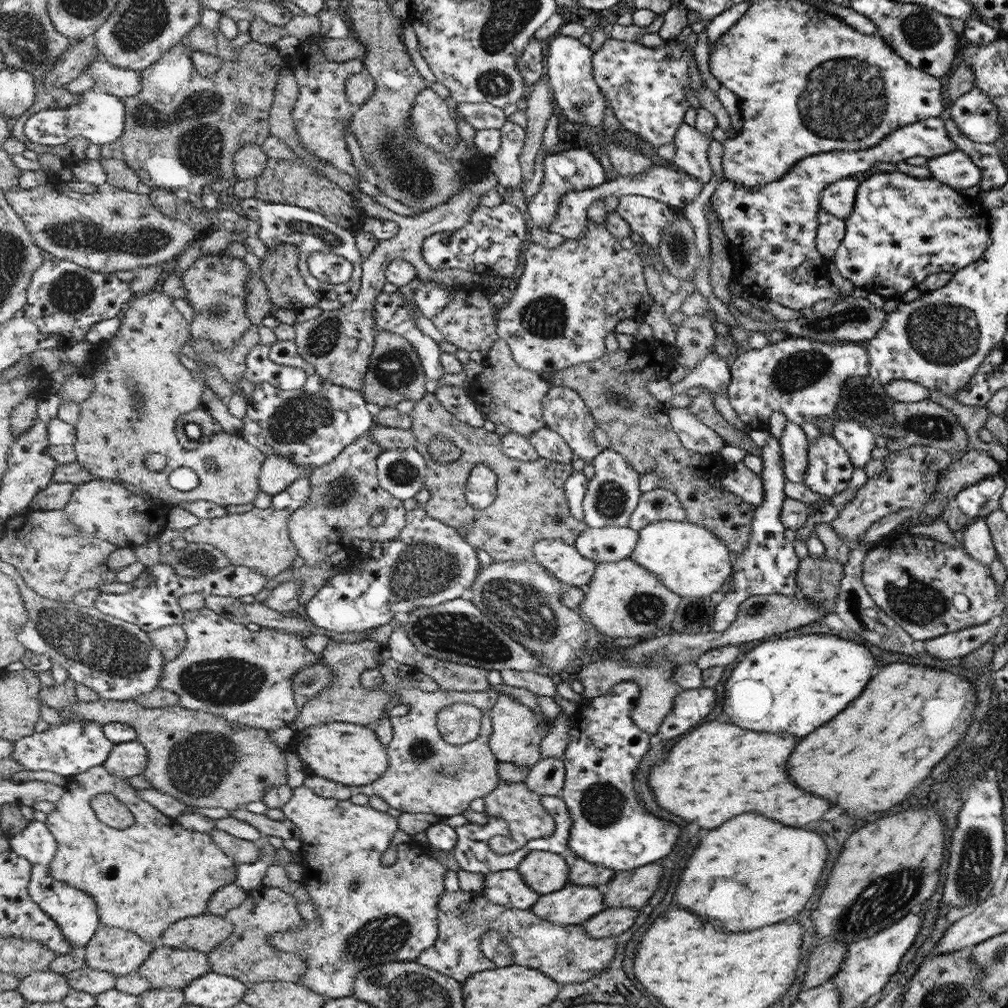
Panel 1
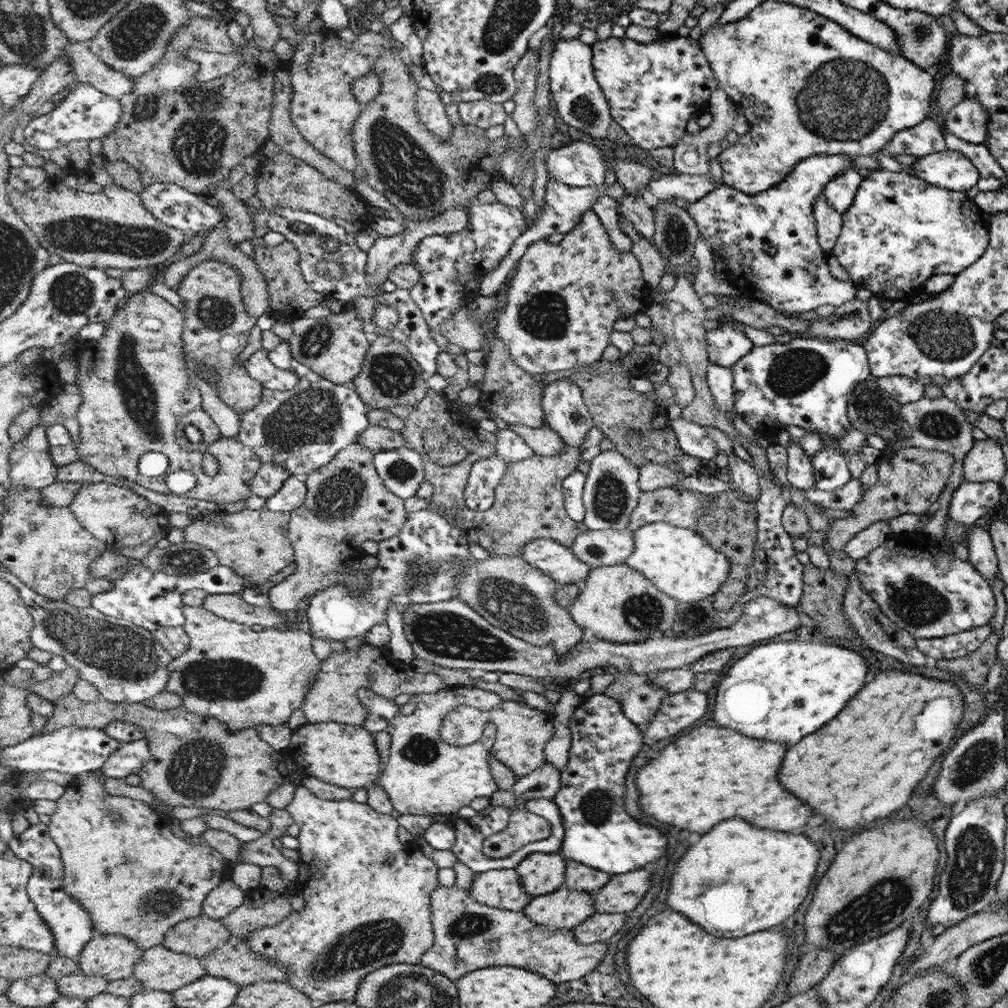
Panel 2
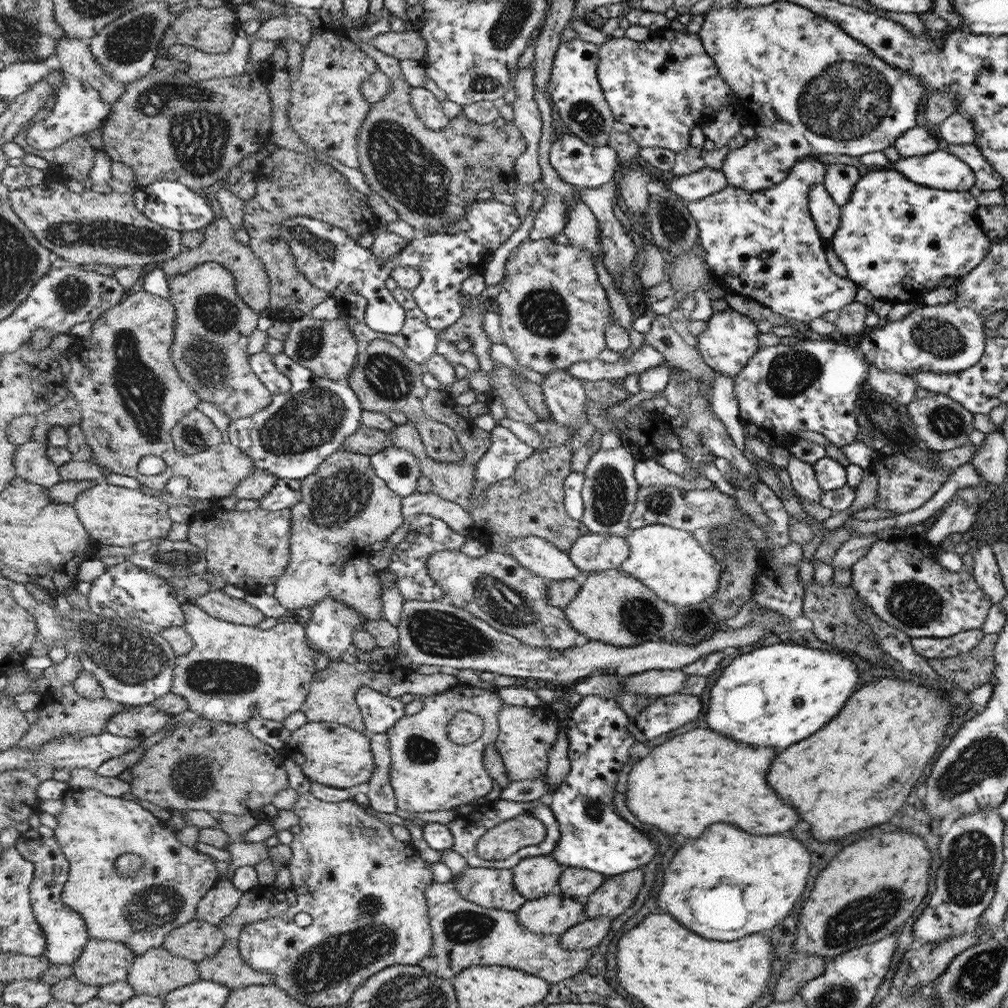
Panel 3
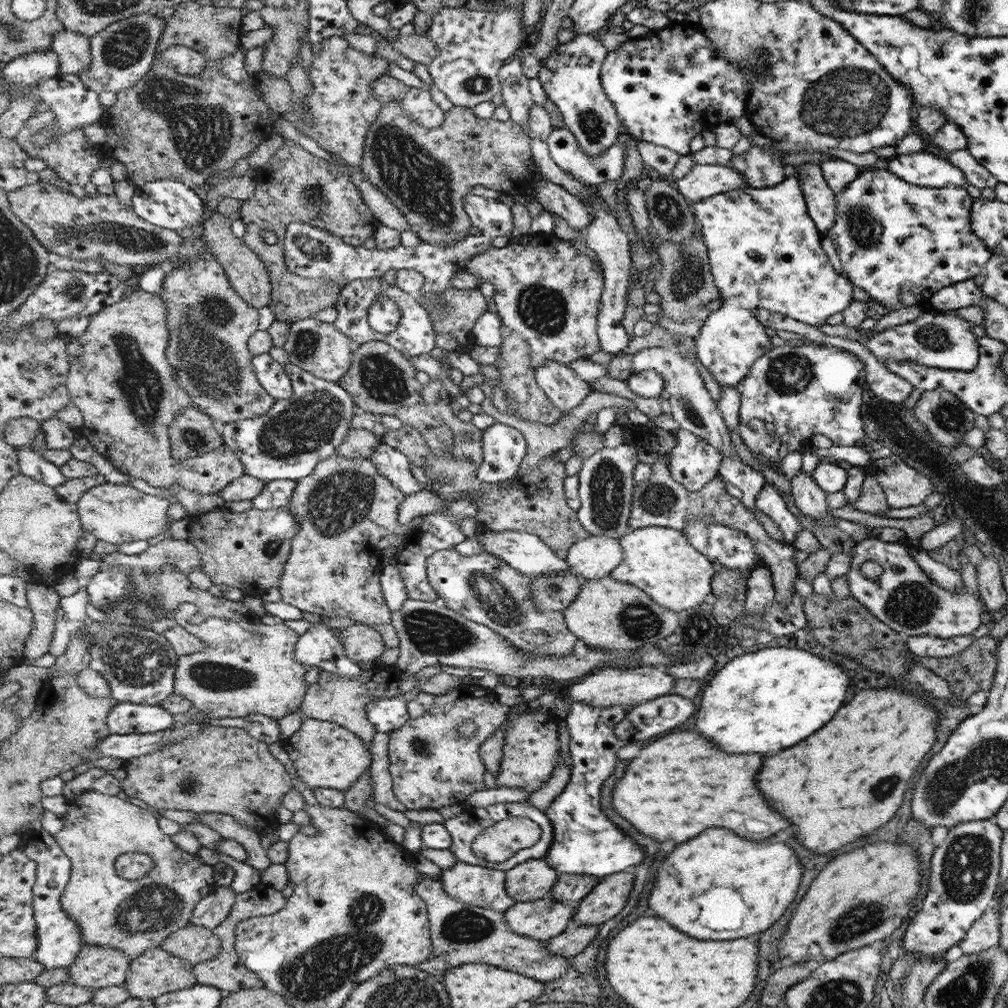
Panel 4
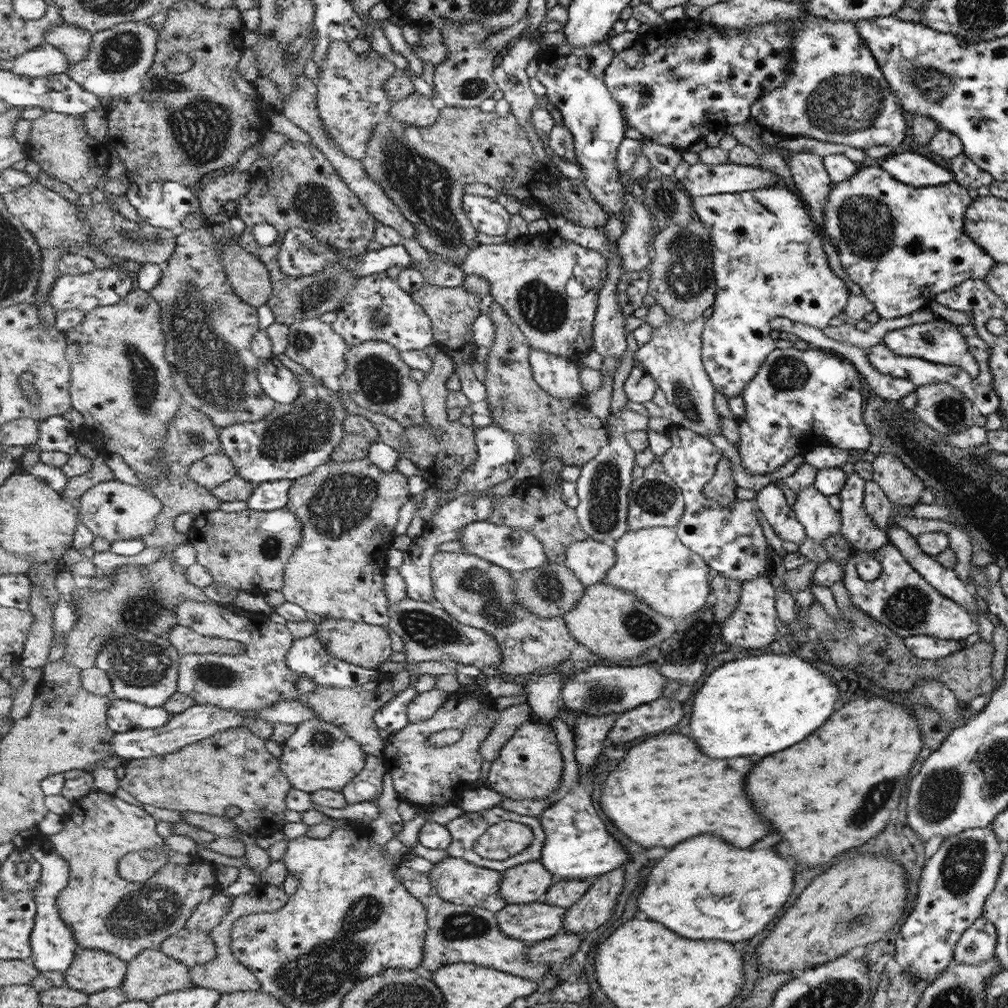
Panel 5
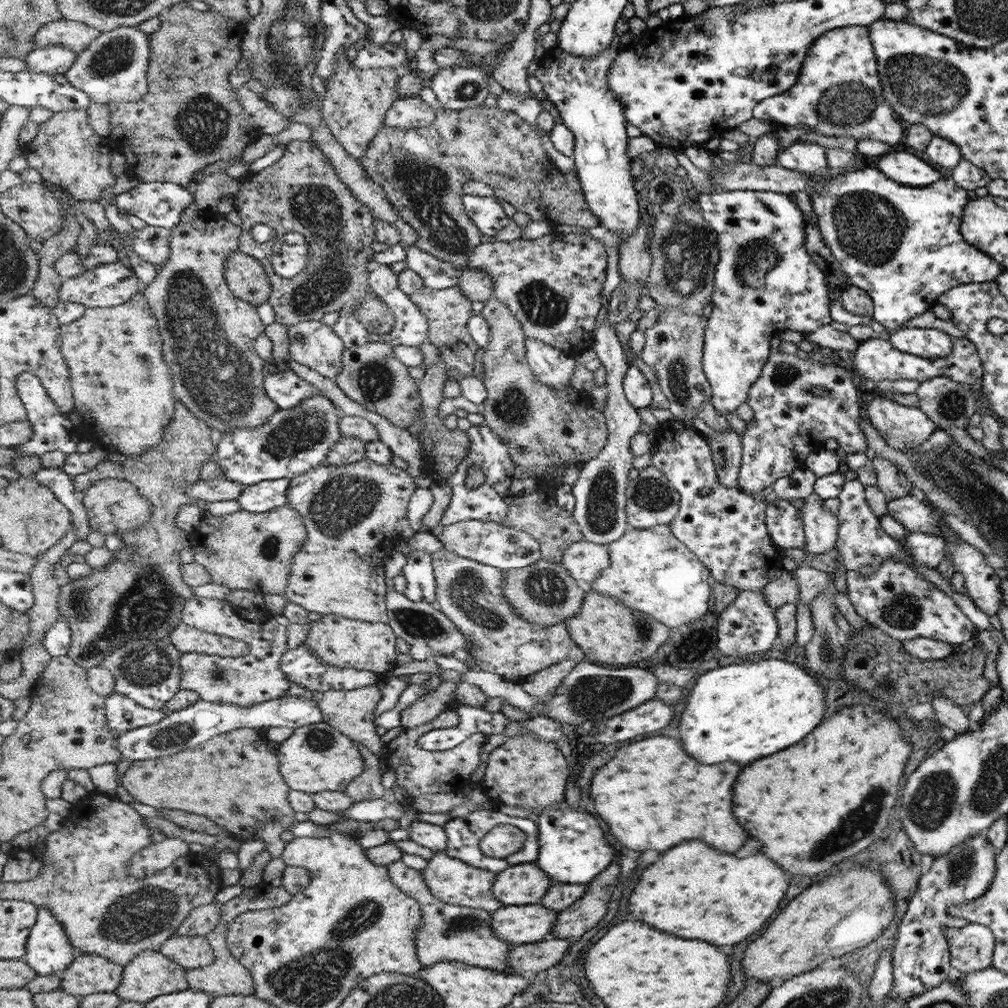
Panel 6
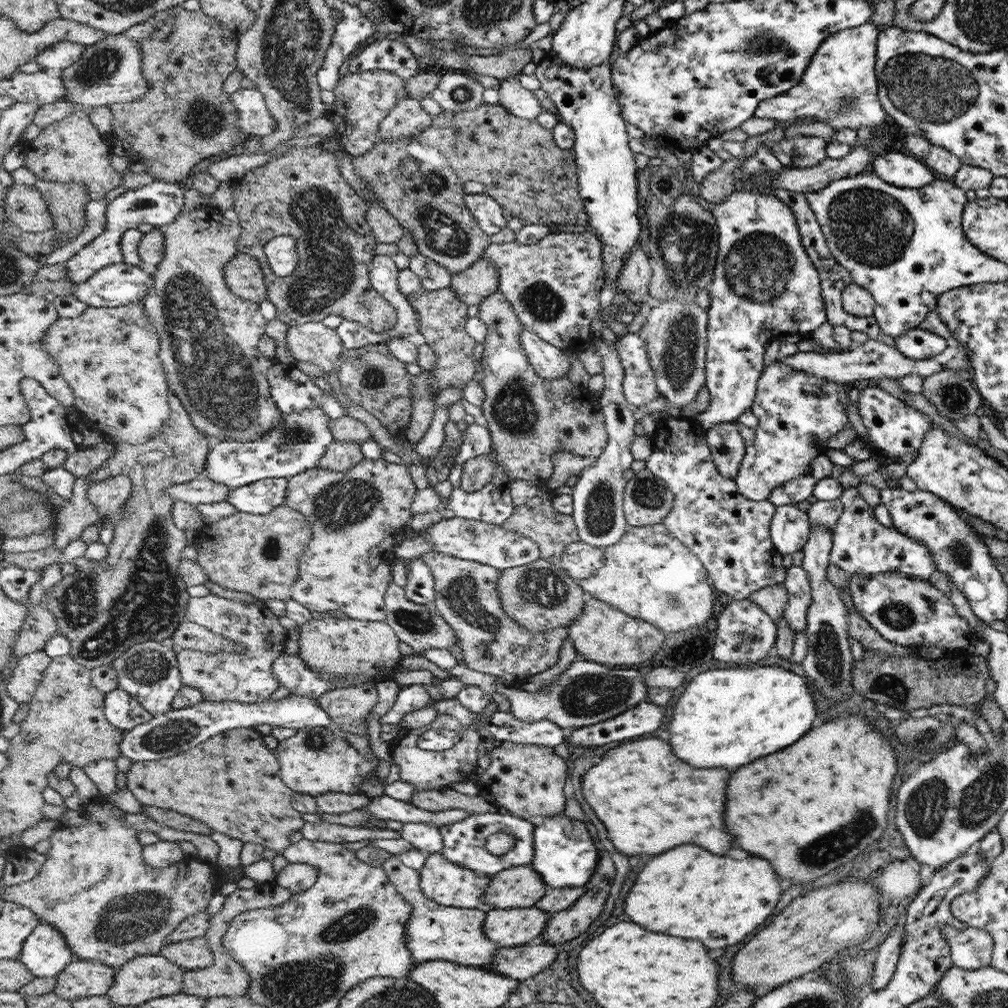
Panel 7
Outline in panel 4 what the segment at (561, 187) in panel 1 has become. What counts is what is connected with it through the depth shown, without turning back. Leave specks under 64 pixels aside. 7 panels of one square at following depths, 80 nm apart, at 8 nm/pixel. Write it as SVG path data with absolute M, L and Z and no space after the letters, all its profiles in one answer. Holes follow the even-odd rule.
M566 127L555 128L546 141L556 166L560 166L582 184L599 185L606 180L619 180L624 172L624 144L611 146L598 157L590 157L582 151L573 131Z

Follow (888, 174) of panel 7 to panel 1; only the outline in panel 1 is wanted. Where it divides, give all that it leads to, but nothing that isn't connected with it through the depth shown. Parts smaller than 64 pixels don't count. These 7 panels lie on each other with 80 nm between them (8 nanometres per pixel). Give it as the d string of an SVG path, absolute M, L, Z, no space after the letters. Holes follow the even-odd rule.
M960 150L930 158L925 166L930 169L931 178L954 187L954 190L972 188L980 185L982 180L981 168Z

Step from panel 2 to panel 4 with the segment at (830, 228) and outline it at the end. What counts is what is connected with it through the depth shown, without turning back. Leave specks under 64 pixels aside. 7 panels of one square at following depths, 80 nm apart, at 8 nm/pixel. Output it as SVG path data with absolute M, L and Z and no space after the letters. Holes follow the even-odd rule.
M802 164L801 182L809 215L822 234L833 225L836 210L835 192L828 186L818 164Z

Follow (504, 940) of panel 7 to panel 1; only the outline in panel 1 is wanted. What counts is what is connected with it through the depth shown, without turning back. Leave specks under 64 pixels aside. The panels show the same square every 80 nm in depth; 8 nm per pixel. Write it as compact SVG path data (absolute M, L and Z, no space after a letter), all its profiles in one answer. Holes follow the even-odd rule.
M567 884L557 892L541 895L529 911L542 920L568 926L588 921L605 908L603 888Z

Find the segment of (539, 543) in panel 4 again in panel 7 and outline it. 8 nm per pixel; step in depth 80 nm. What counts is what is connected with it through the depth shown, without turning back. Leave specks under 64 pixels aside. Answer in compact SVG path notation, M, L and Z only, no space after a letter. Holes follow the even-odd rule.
M465 518L442 519L440 522L432 524L424 532L414 533L413 537L417 536L428 539L436 552L497 567L500 571L516 566L526 566L526 564L531 564L537 559L541 559L540 548L537 547L537 544L532 539L522 538L514 532L508 532L500 525L492 525Z

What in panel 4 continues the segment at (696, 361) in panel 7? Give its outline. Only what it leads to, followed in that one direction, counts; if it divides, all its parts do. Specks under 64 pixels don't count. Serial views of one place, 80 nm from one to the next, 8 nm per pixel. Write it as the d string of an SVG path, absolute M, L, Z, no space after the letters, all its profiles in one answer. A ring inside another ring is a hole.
M676 335L679 338L679 345L670 347L653 346L644 348L633 355L632 372L637 373L644 370L654 369L664 381L664 392L669 394L670 414L679 424L680 429L689 430L691 433L706 439L712 446L718 447L722 454L727 457L734 455L739 457L732 446L730 439L730 428L725 423L725 417L717 407L706 384L698 371L696 363L697 342L694 337ZM682 350L688 350L682 354Z

